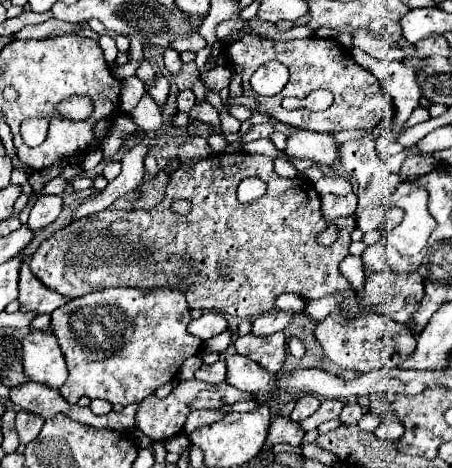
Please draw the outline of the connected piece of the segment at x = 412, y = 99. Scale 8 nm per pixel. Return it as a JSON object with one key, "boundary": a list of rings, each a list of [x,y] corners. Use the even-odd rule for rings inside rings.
{"boundary":[[[361,48],[351,50],[357,64],[373,72],[373,76],[391,92],[395,102],[395,116],[391,130],[401,130],[411,112],[419,106],[421,86],[417,82],[417,70],[407,68],[403,62],[381,62],[367,56]]]}

